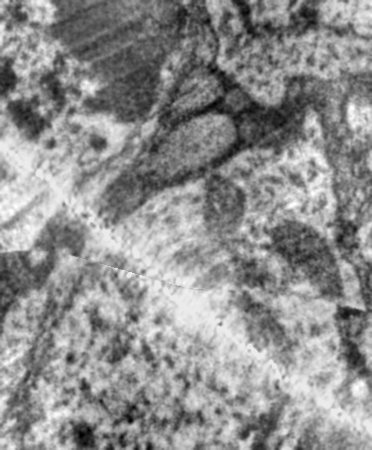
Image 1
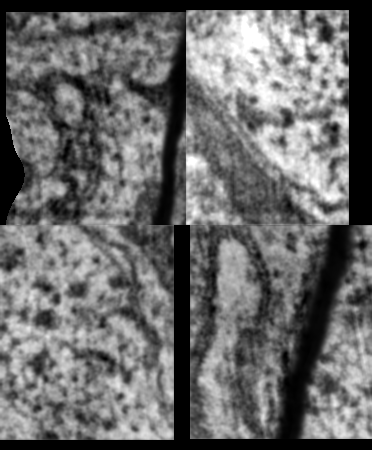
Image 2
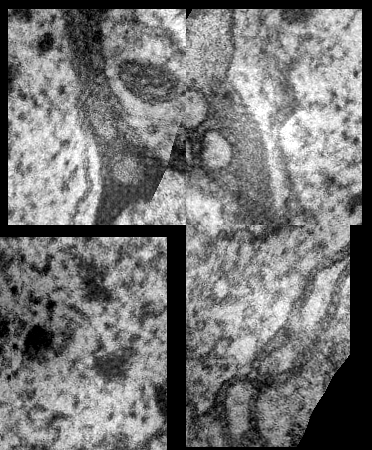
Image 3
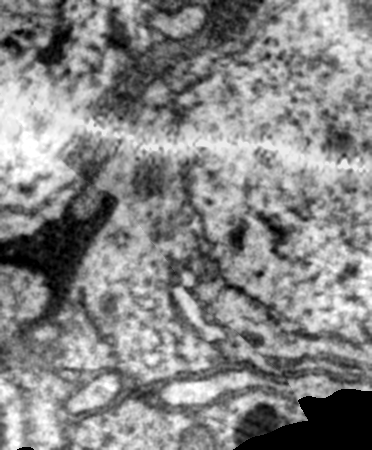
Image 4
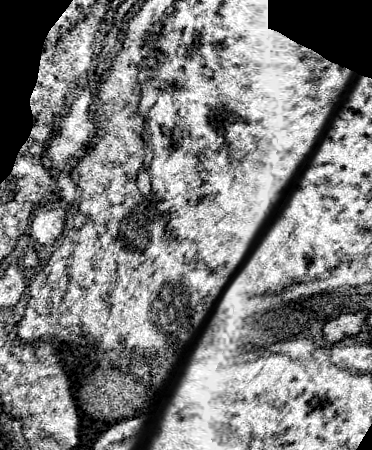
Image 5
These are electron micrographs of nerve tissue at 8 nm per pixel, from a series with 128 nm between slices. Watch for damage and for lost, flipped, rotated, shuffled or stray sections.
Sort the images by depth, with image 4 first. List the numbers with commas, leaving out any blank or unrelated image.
4, 3, 5, 2, 1

